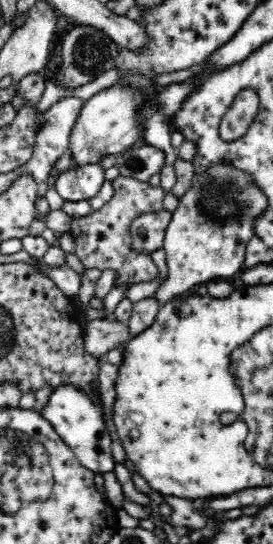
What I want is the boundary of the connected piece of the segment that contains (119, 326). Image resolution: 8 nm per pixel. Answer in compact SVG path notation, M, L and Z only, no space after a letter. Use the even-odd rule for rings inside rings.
M93 320L82 323L83 351L98 358L118 346L127 343L129 328L118 321L111 323L105 320Z

